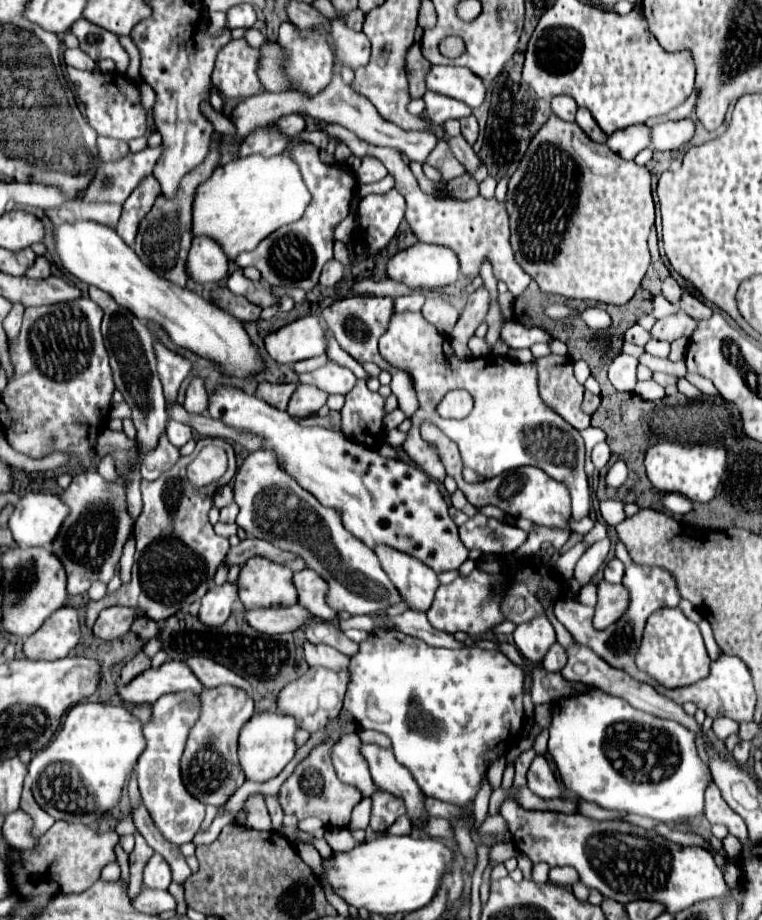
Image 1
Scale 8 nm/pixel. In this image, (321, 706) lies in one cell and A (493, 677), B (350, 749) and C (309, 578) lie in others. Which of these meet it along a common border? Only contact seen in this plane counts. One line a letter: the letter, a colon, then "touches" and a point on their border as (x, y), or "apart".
A: touches (346, 687)
B: apart
C: apart

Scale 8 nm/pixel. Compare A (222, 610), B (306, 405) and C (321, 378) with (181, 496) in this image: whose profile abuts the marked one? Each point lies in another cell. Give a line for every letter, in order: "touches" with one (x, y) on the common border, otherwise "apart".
A: touches (207, 591)
B: apart
C: apart

